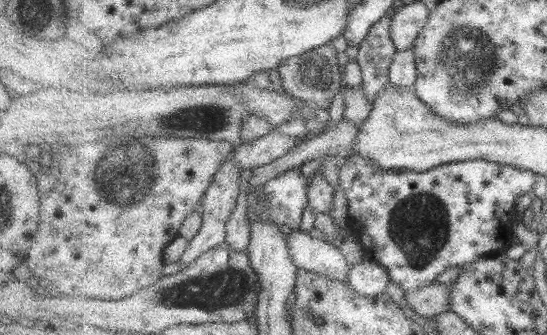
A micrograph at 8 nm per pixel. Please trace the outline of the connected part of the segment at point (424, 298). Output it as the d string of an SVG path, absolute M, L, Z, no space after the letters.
M433 283L419 290L404 292L404 298L411 310L427 318L451 311L451 285Z

